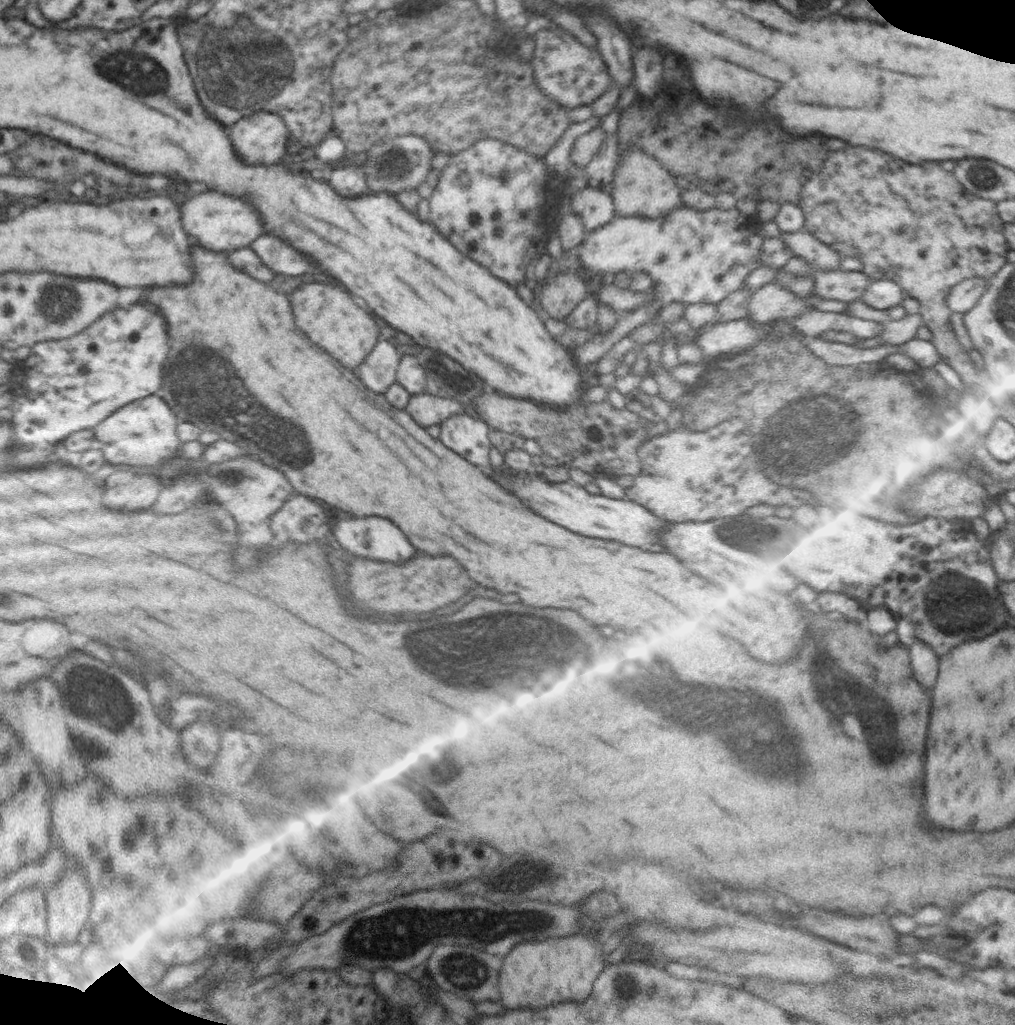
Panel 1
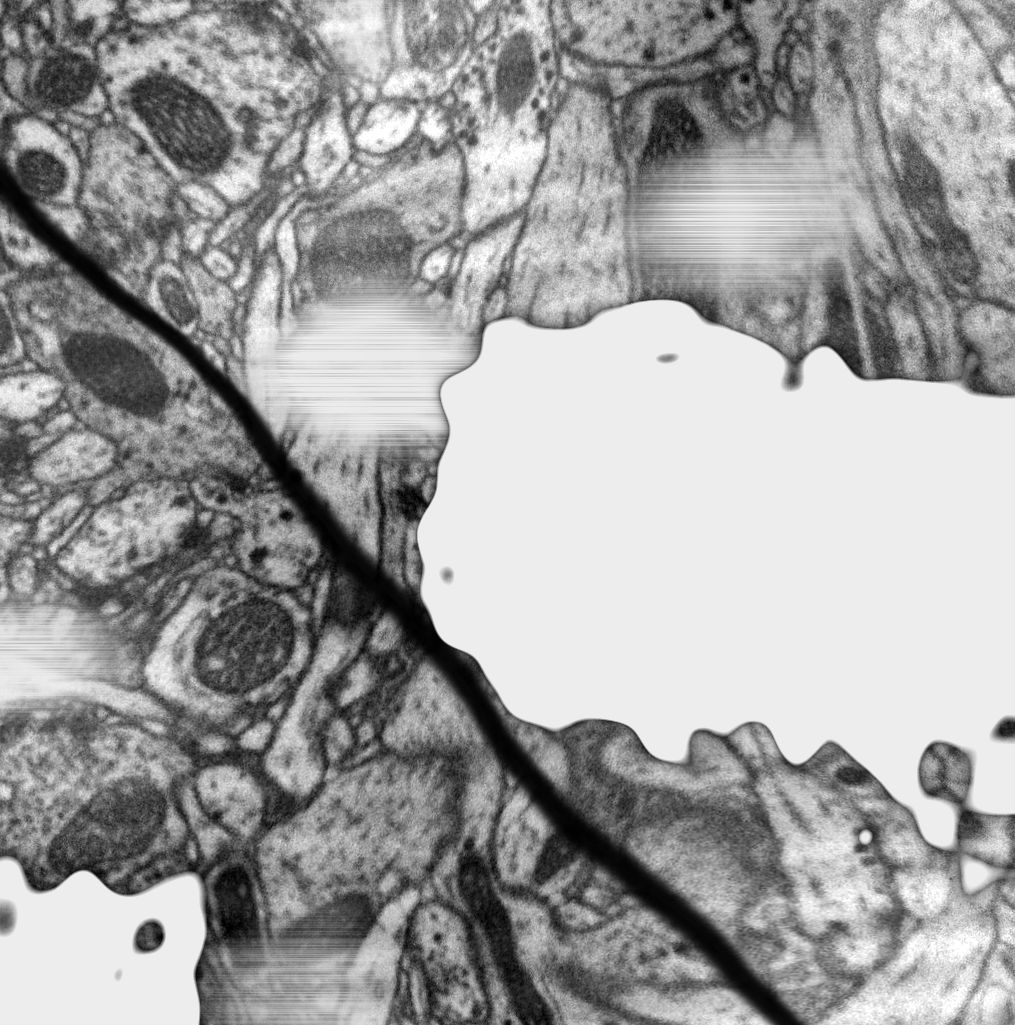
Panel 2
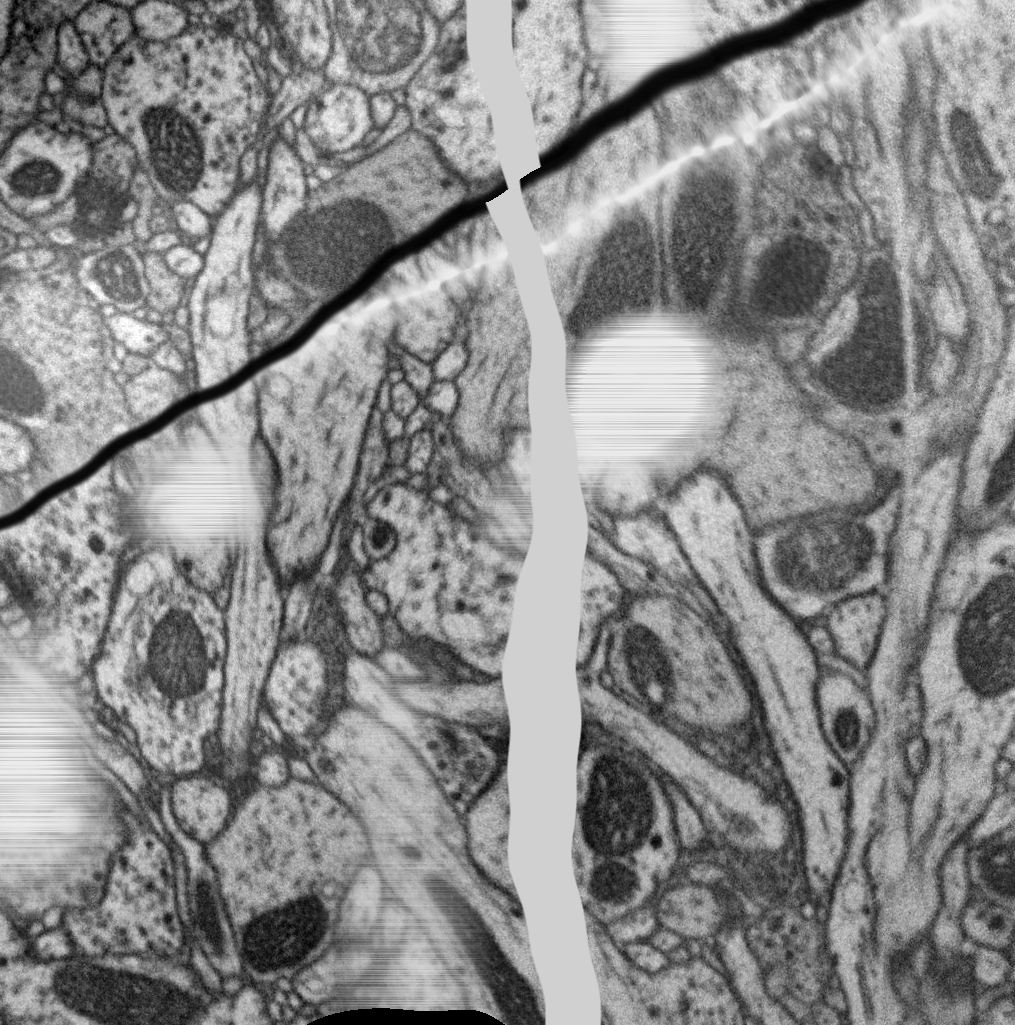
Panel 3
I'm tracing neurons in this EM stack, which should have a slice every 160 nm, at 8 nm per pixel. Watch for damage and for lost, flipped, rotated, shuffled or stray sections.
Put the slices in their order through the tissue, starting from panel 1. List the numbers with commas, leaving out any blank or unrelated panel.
1, 2, 3

